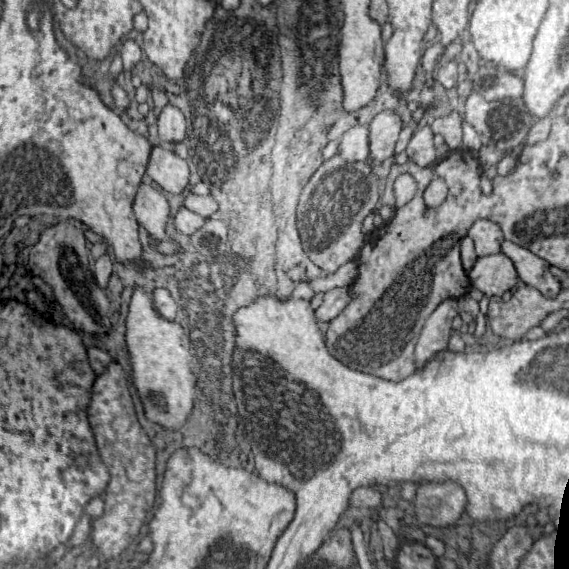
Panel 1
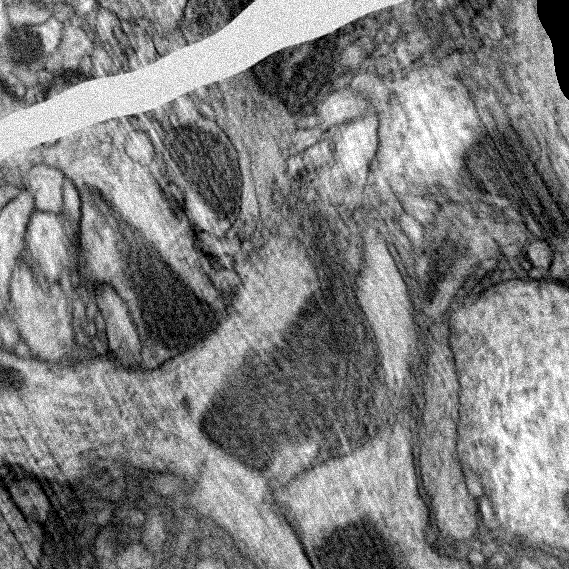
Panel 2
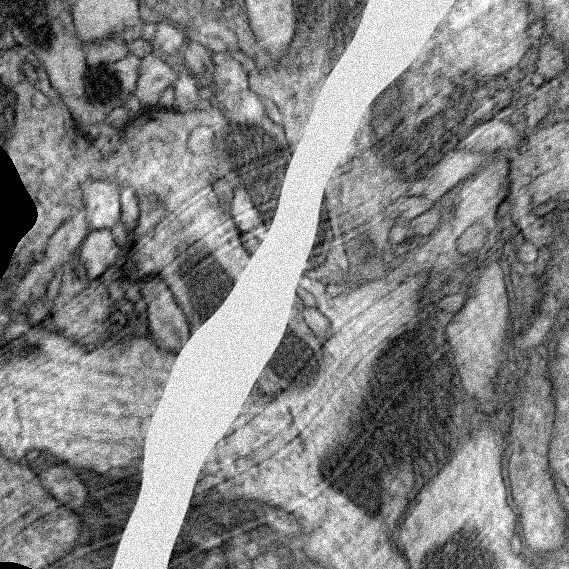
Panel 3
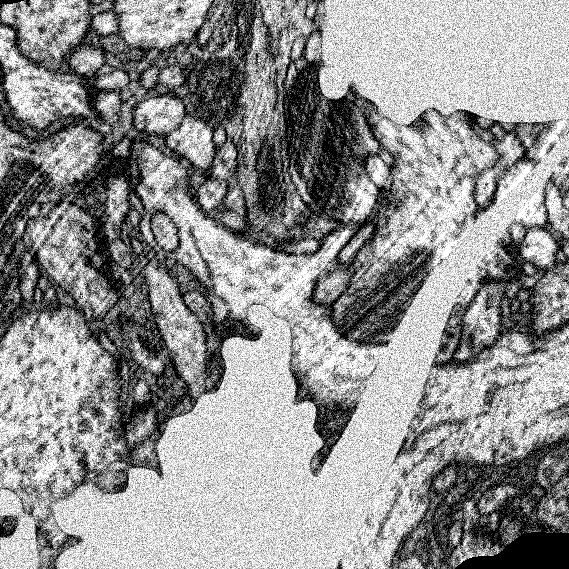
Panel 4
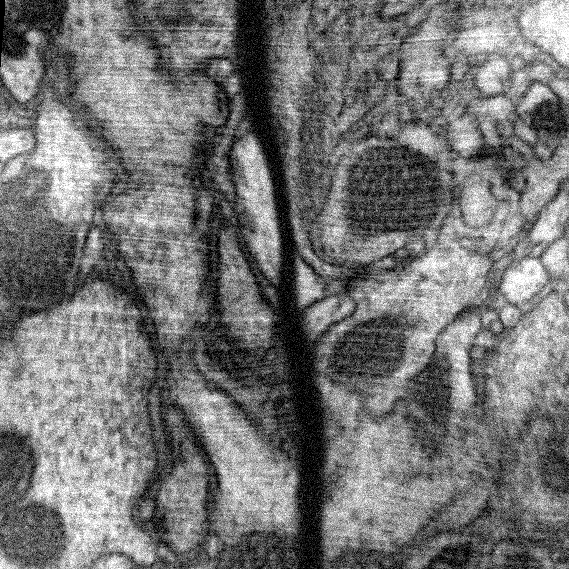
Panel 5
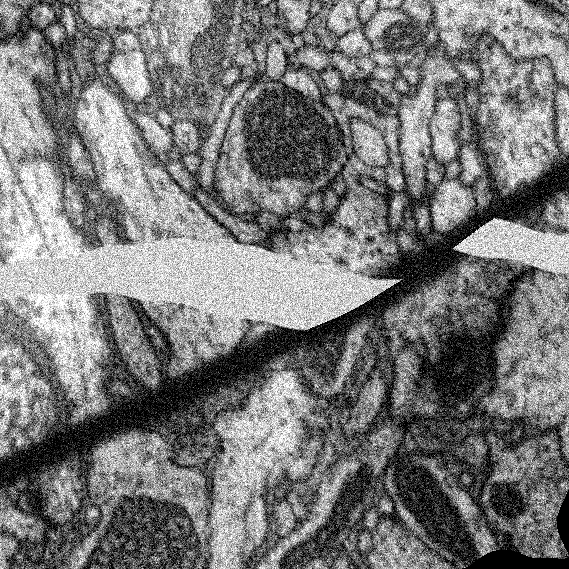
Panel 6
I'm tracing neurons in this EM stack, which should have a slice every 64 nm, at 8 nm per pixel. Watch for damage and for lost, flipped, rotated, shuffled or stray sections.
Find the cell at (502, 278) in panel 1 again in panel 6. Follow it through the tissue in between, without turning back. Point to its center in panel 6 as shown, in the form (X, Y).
(452, 210)

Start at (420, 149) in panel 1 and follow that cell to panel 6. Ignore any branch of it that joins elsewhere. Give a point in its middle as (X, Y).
(351, 44)

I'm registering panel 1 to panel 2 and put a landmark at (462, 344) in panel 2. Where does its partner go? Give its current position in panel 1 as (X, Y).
(75, 380)

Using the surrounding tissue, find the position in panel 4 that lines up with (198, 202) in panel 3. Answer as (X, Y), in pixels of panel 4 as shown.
(414, 191)

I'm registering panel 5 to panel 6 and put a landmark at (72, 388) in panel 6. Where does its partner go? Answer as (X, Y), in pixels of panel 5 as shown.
(169, 349)

